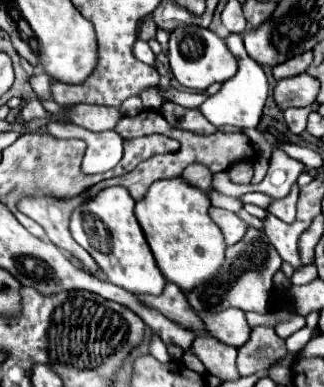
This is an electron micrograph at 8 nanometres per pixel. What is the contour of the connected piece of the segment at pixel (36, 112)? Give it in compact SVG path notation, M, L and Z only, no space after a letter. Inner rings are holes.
M27 97L24 100L25 106L21 110L18 120L19 121L29 121L31 119L35 119L35 117L49 117L49 113L41 107L41 103L37 101L37 99L31 99L31 97Z

